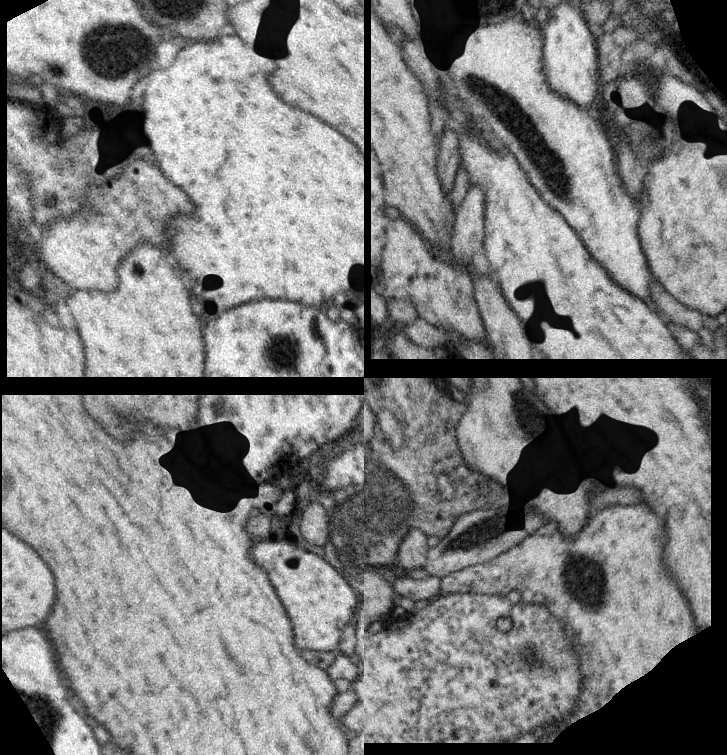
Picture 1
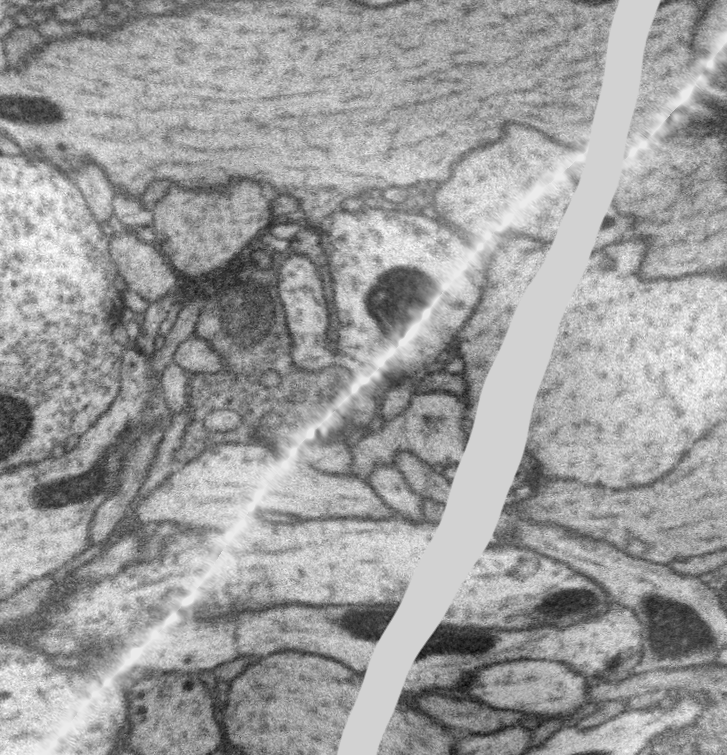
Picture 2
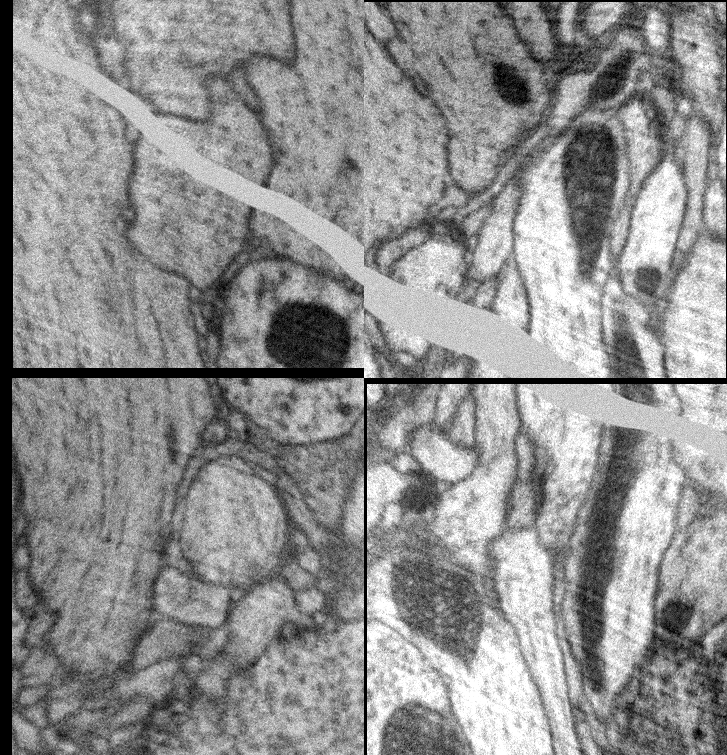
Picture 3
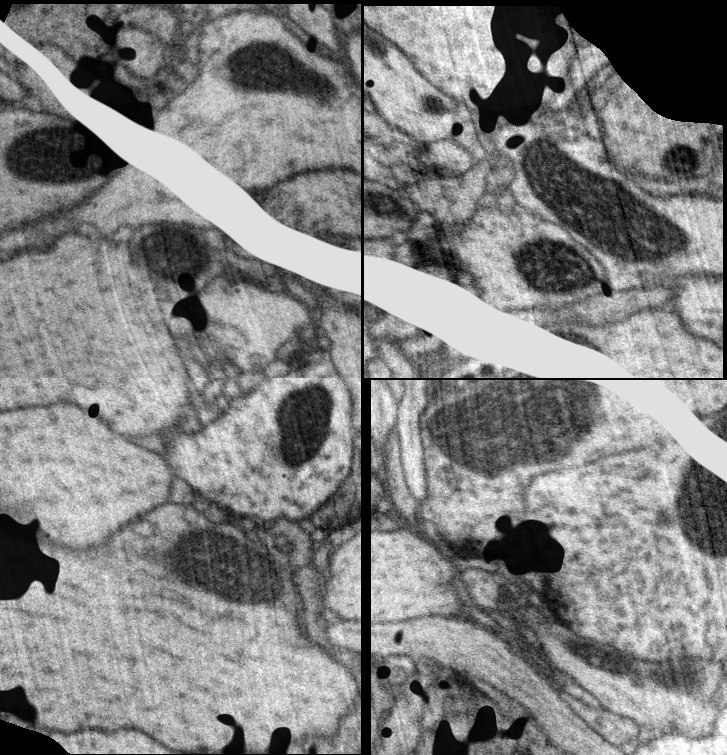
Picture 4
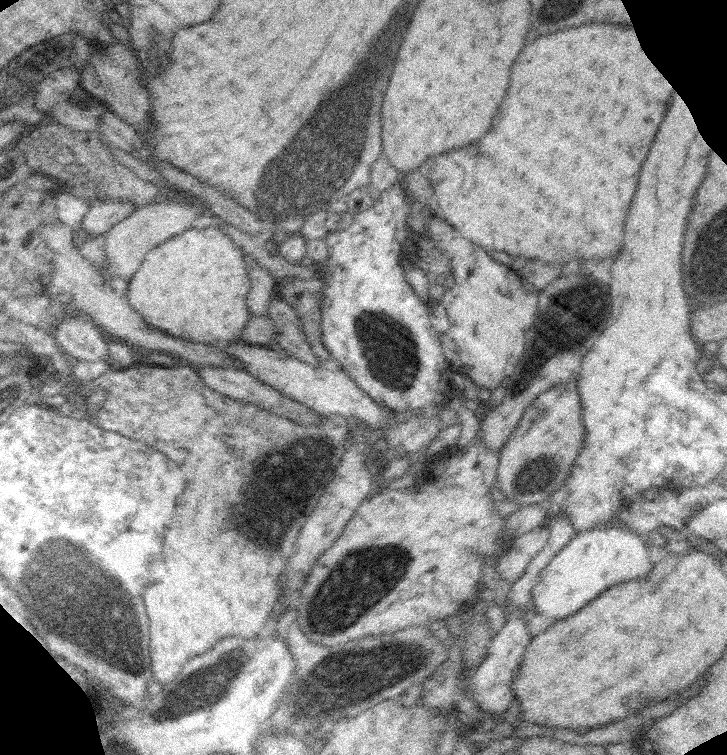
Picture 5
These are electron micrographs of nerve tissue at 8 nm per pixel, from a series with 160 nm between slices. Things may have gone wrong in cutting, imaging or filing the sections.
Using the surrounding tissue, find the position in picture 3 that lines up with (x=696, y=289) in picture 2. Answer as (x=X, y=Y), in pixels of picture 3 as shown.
(x=313, y=45)

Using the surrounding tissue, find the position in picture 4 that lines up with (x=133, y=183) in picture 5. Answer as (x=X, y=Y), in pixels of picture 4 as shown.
(x=316, y=677)

